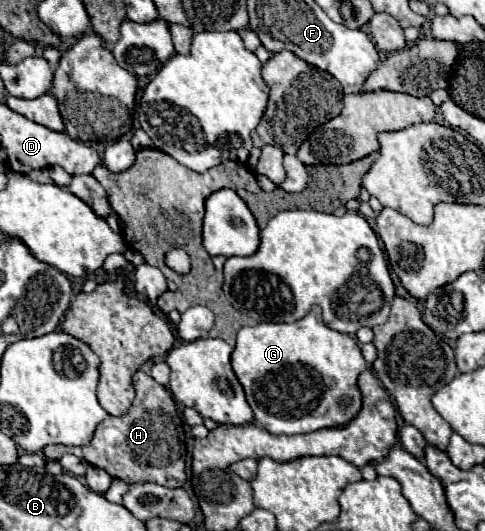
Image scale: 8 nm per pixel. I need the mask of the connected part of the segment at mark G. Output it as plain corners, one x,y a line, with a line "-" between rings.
318,305
294,323
242,327
232,353
232,369
246,391
256,423
272,435
302,435
350,423
362,409
358,375
366,367
356,339
326,327

